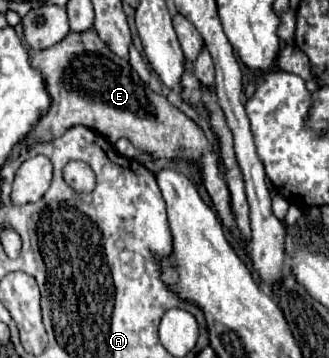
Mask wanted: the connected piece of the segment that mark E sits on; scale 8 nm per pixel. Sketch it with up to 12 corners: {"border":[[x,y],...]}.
{"border":[[95,29],[35,53],[53,103],[27,143],[85,125],[155,171],[199,159],[241,239],[219,155]]}

